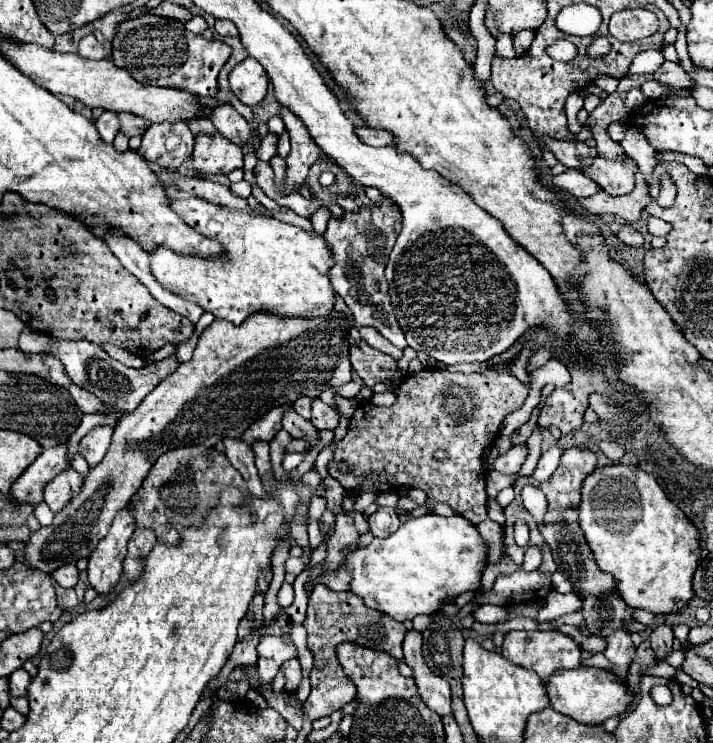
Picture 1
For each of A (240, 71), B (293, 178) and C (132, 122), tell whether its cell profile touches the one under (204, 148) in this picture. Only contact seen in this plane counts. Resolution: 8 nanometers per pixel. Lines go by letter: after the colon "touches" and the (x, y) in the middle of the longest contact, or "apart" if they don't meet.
A: apart
B: apart
C: apart

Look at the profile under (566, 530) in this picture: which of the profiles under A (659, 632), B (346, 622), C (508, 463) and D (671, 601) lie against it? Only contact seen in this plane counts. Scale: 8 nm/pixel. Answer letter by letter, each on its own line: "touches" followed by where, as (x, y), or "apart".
A: apart
B: apart
C: apart
D: touches (591, 551)

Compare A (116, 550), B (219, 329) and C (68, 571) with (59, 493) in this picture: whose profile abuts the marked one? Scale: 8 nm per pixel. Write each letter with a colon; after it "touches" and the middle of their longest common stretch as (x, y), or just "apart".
A: apart
B: touches (71, 498)
C: apart

